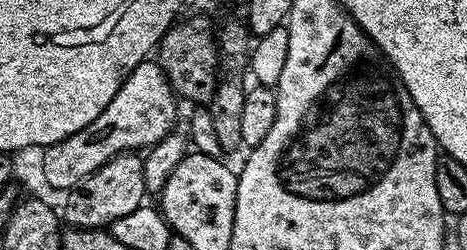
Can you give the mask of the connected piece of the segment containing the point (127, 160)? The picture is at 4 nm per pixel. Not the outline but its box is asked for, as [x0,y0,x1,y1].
[60,150,148,229]

